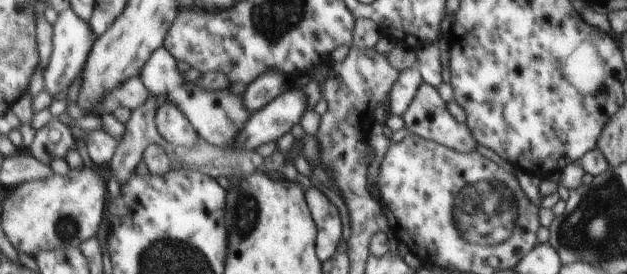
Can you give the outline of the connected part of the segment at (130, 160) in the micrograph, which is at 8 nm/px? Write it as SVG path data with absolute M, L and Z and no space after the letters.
M153 95L141 107L131 110L132 116L126 125L126 133L120 139L119 147L108 168L111 179L121 184L135 173L135 167L142 159L149 145L165 146L166 139L156 125L156 98Z

